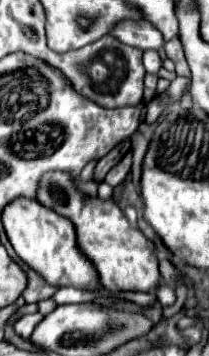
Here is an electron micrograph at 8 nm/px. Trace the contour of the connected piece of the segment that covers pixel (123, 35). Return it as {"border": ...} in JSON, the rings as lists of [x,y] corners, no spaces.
{"border":[[[125,21],[117,23],[111,29],[113,37],[121,39],[121,43],[137,47],[137,49],[161,49],[165,45],[163,33],[157,31],[149,21]]]}

